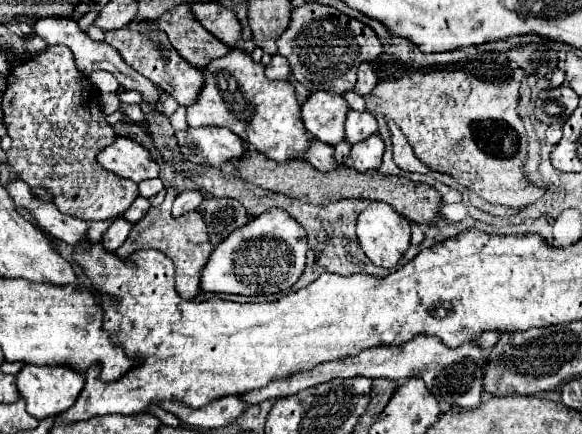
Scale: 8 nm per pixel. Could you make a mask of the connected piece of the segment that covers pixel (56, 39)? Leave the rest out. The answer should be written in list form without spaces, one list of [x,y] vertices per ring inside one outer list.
[[[39,17],[39,19],[33,23],[33,31],[35,31],[35,35],[39,35],[41,39],[45,39],[49,45],[65,45],[65,47],[69,47],[69,49],[73,51],[73,55],[75,55],[77,67],[79,67],[81,71],[85,71],[85,75],[91,75],[93,71],[99,71],[99,69],[111,71],[111,73],[117,77],[117,81],[121,83],[123,89],[135,89],[135,91],[139,91],[139,93],[143,95],[143,99],[155,109],[153,101],[159,97],[155,85],[153,85],[149,79],[145,79],[141,73],[137,73],[135,69],[131,69],[131,67],[121,59],[121,55],[117,53],[117,49],[113,49],[111,45],[107,45],[107,43],[103,43],[103,41],[95,41],[95,39],[91,39],[85,31],[81,31],[75,19],[67,19],[67,17]]]

